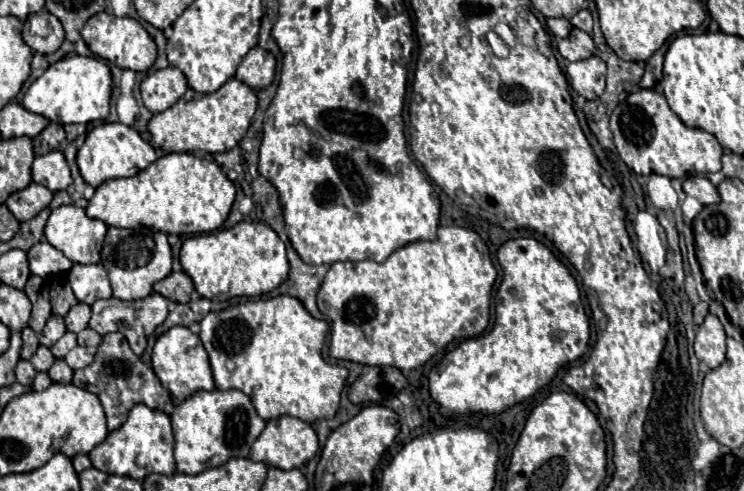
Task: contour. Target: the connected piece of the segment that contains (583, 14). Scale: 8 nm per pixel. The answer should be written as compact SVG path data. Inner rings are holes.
M588 9L578 11L578 13L570 19L570 23L572 23L574 27L578 27L578 29L586 31L586 33L590 33L590 31L592 31L592 15L590 15L590 11L588 11Z

